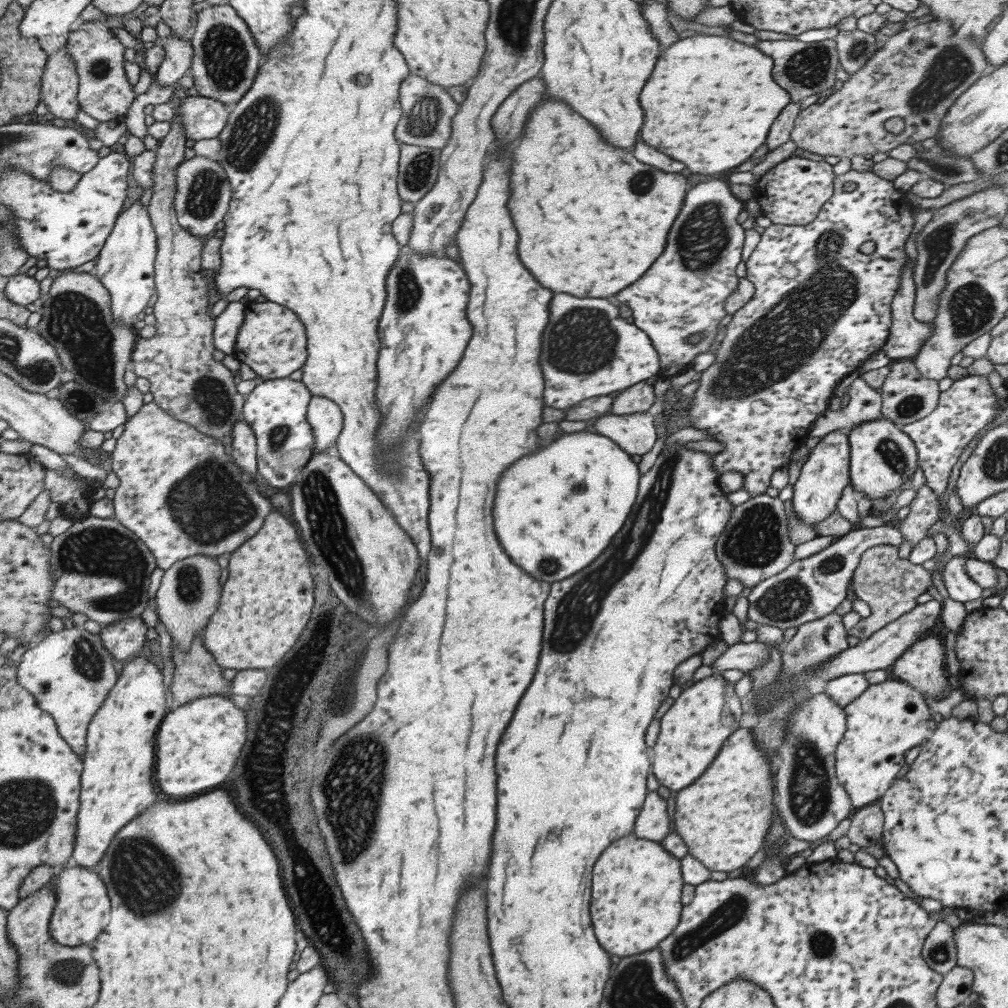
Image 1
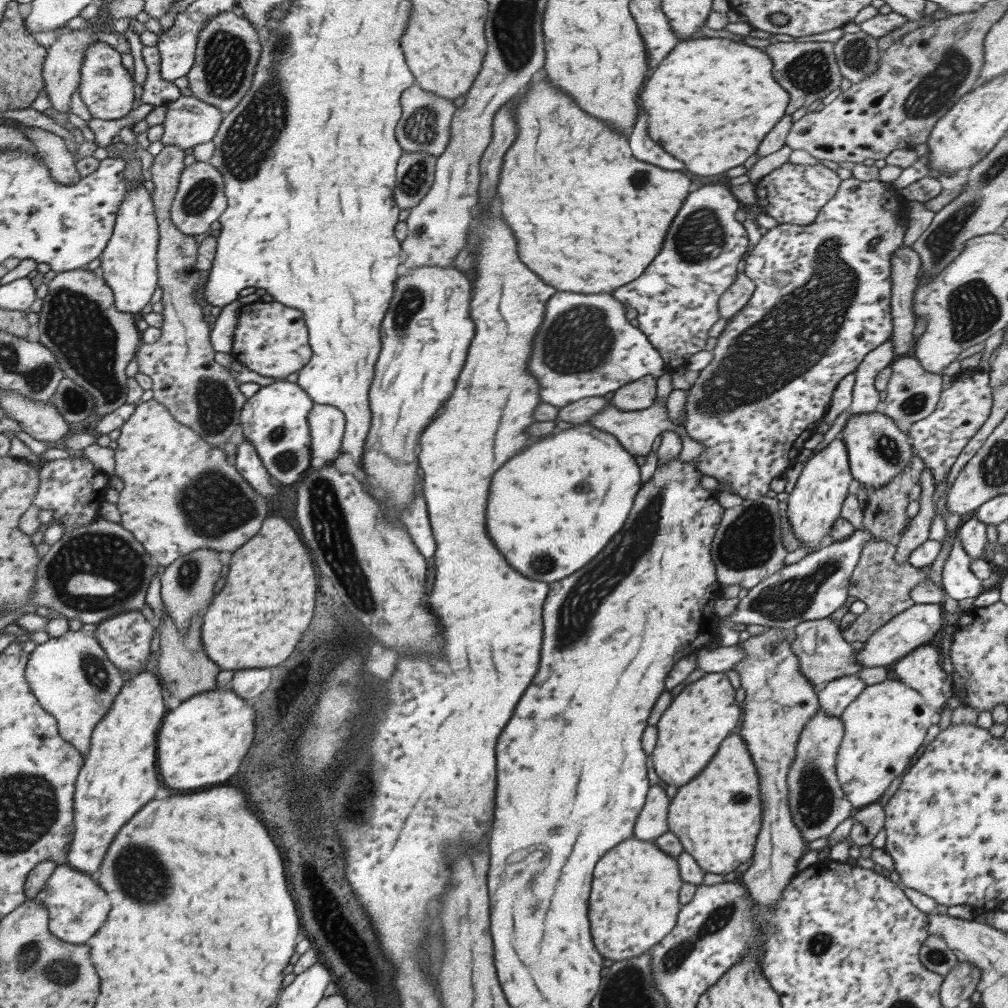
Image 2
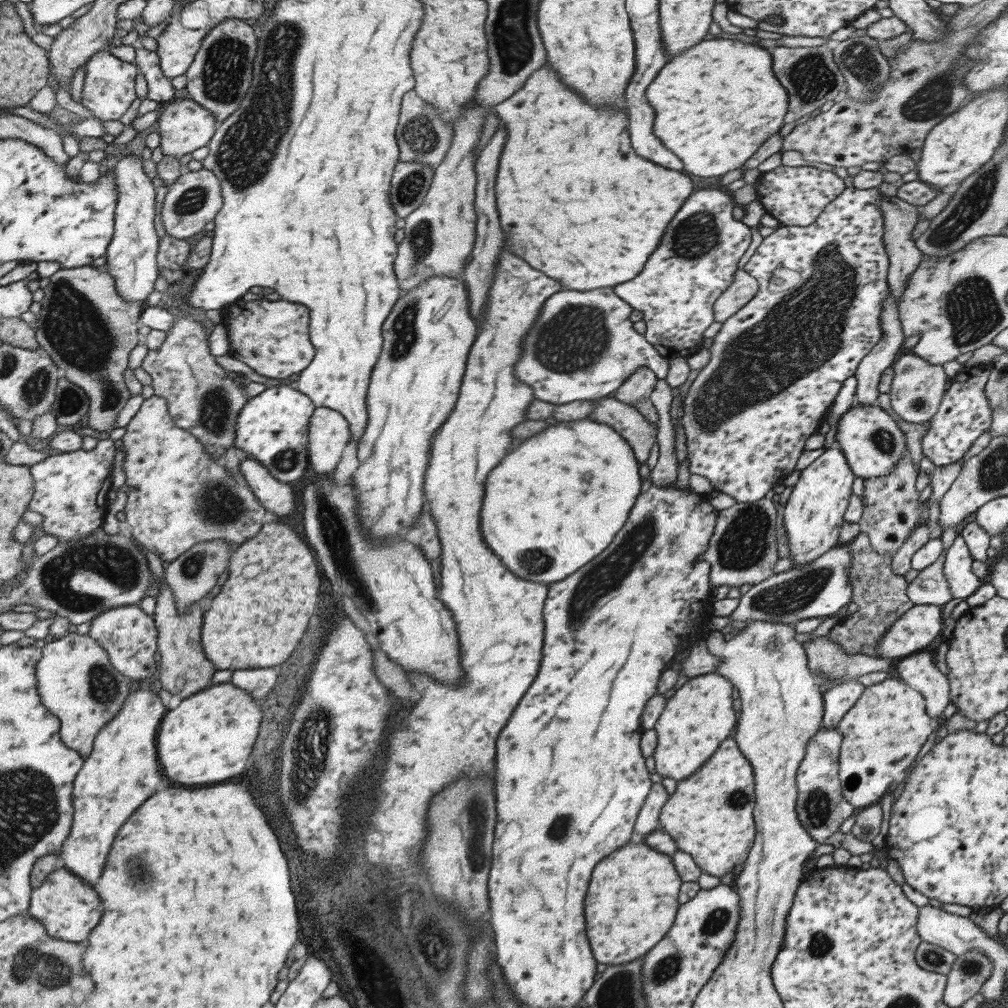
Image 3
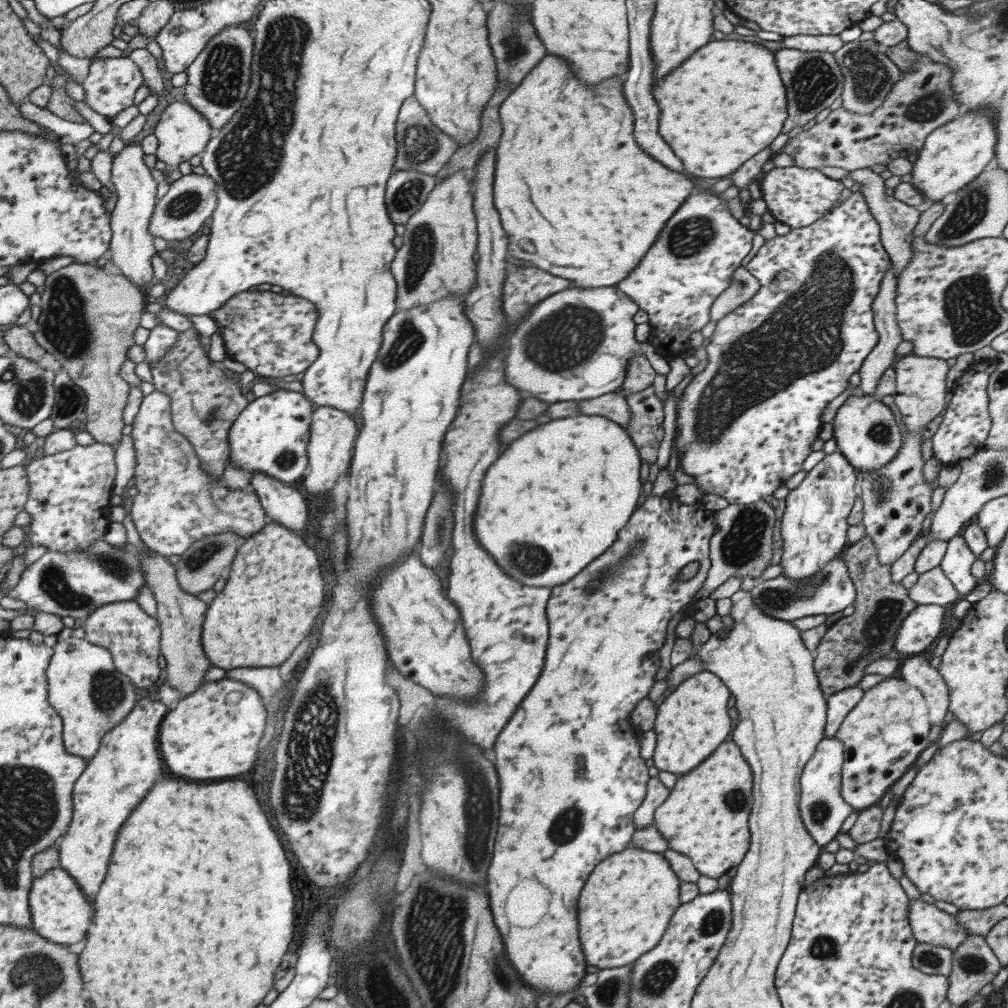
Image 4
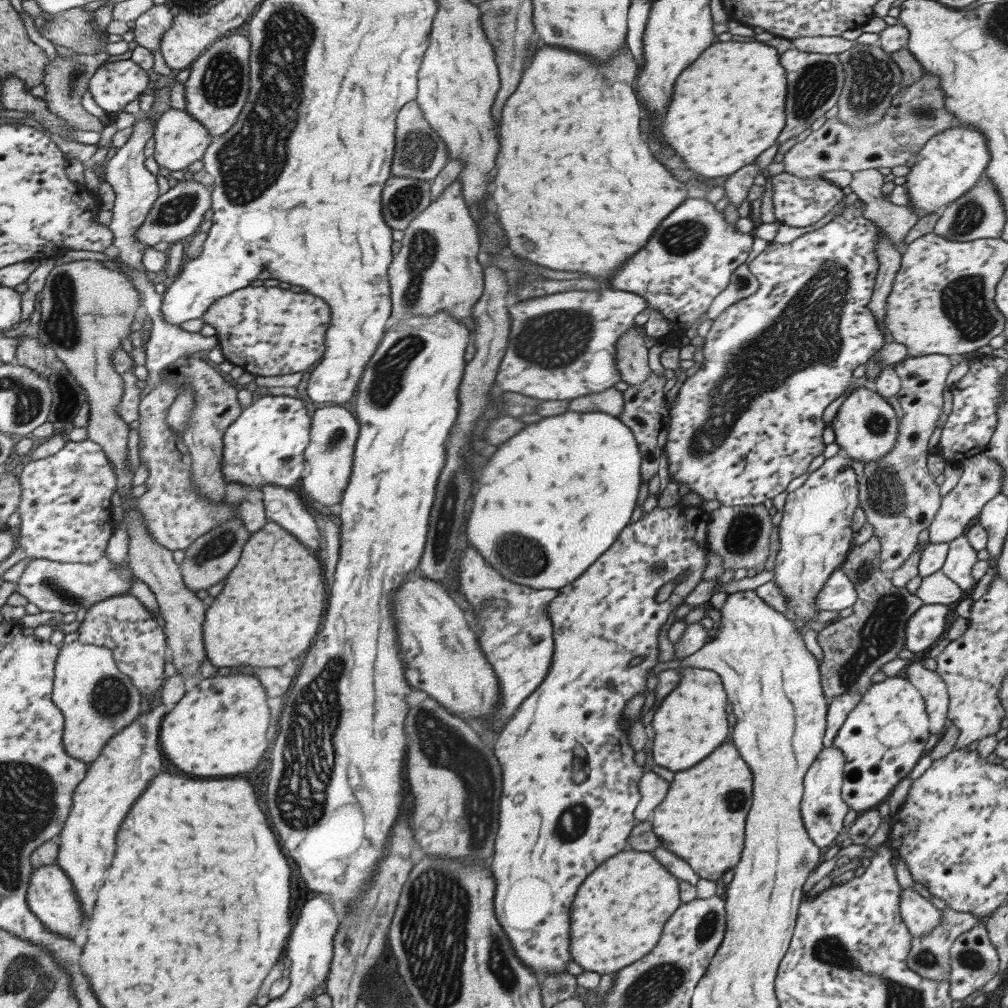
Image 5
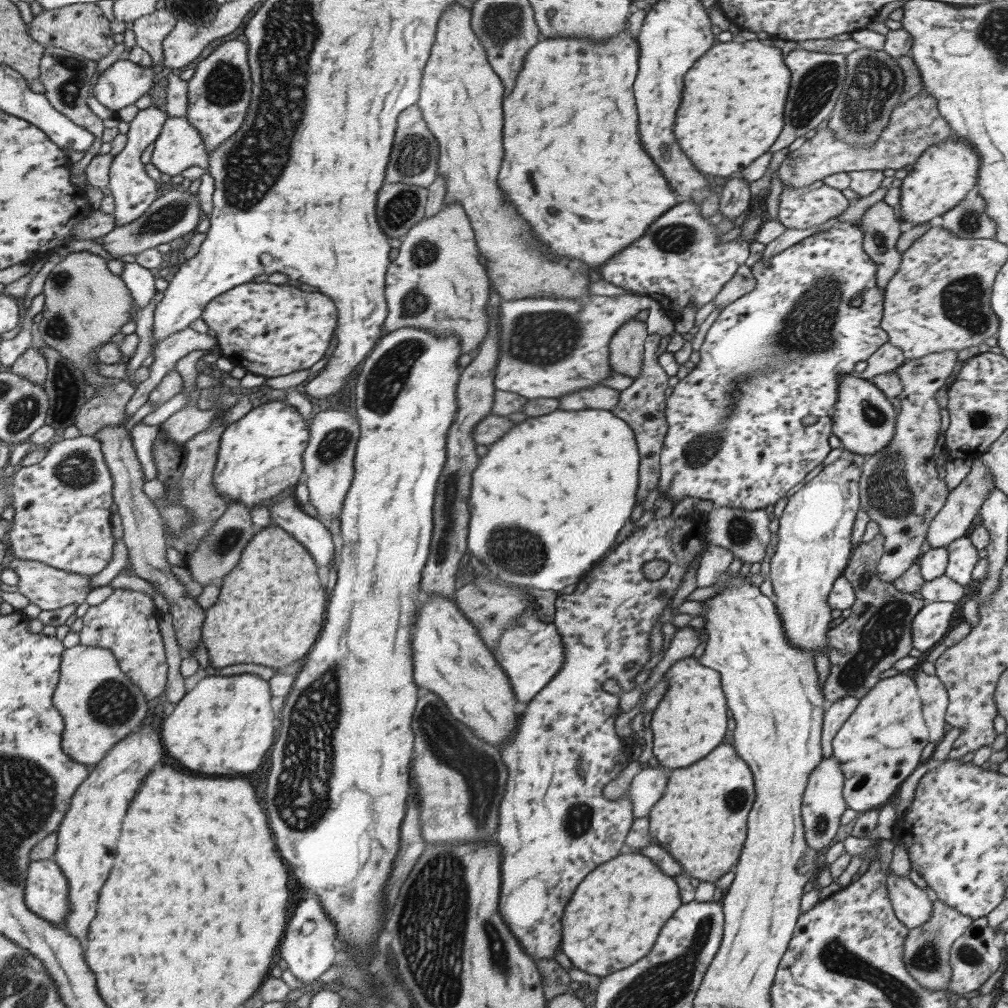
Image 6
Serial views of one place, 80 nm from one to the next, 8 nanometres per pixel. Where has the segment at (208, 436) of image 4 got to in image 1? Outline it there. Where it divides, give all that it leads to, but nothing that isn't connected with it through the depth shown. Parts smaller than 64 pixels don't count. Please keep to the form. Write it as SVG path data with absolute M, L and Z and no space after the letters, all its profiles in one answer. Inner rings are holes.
M175 83L171 86L173 96L169 104L173 106L173 117L169 126L167 135L158 143L155 151L155 160L152 168L152 197L146 206L150 221L153 225L153 232L156 236L156 255L154 256L153 280L155 294L157 299L152 306L152 313L155 316L156 333L149 339L136 337L134 347L131 351L129 366L137 377L146 378L149 381L149 392L153 398L152 401L161 410L169 413L175 420L180 420L196 428L200 434L210 436L211 438L220 439L226 434L231 434L233 425L242 418L242 404L244 395L235 391L236 378L219 361L211 357L214 346L212 343L212 328L214 319L212 315L207 314L209 300L207 294L209 290L209 280L205 280L203 268L200 265L200 250L202 247L201 240L198 236L192 235L183 230L176 221L172 197L176 191L176 182L174 181L174 172L183 159L183 150L185 150L185 135L181 129L180 114L178 106L186 97L184 89Z

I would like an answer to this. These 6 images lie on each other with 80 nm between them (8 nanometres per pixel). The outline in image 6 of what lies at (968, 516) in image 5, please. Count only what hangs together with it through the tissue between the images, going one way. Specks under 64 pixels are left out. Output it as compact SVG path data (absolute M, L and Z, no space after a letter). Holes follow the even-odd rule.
M972 456L971 462L967 476L963 478L963 481L956 488L948 492L943 507L929 523L926 541L929 543L929 547L933 549L946 548L950 543L953 543L953 540L965 536L965 532L971 526L973 518L979 513L983 500L987 498L987 494L991 492L991 488L995 488L993 487L993 477L991 477L988 468L982 464L978 457Z

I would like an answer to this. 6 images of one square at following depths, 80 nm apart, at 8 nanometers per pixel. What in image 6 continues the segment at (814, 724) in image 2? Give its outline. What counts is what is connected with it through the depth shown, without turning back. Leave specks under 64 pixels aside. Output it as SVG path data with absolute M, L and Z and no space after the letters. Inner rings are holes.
M832 756L821 758L819 764L809 773L800 802L800 819L805 844L815 851L822 851L825 846L829 846L840 826L839 817L846 809L842 795L843 783L839 761Z

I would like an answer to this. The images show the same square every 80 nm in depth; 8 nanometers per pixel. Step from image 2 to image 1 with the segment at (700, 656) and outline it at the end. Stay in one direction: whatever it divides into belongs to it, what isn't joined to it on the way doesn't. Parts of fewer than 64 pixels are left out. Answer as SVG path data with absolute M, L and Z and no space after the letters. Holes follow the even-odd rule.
M758 641L750 643L734 643L727 646L726 650L711 662L714 672L721 670L737 669L746 673L768 659L766 644Z

